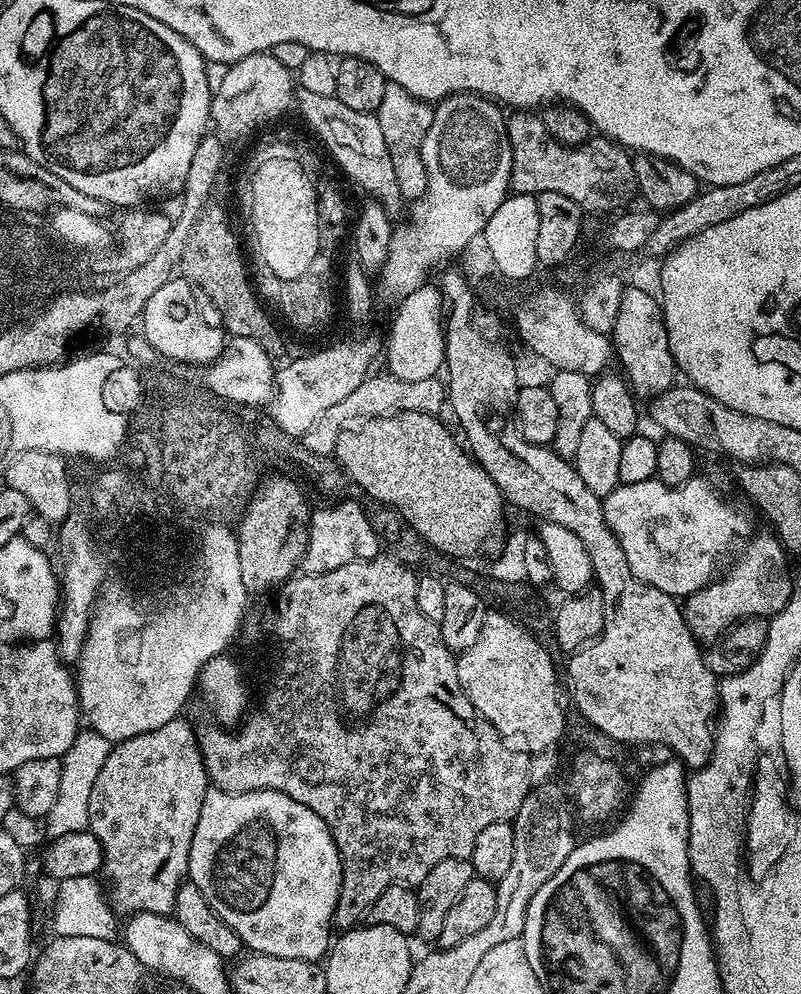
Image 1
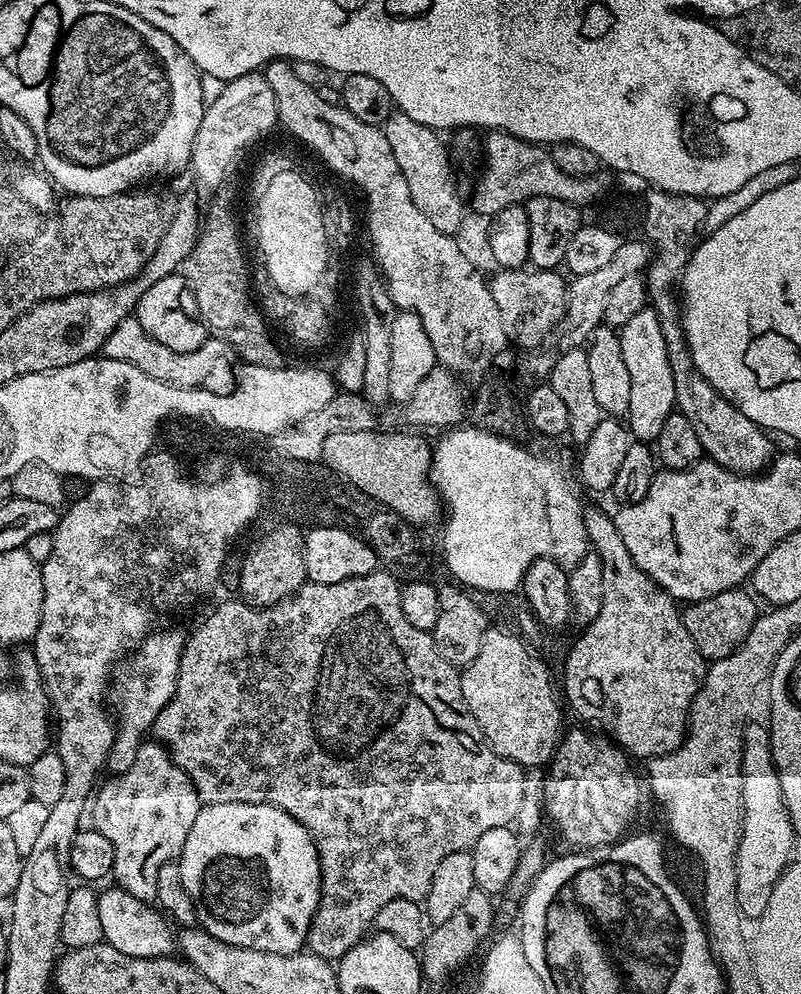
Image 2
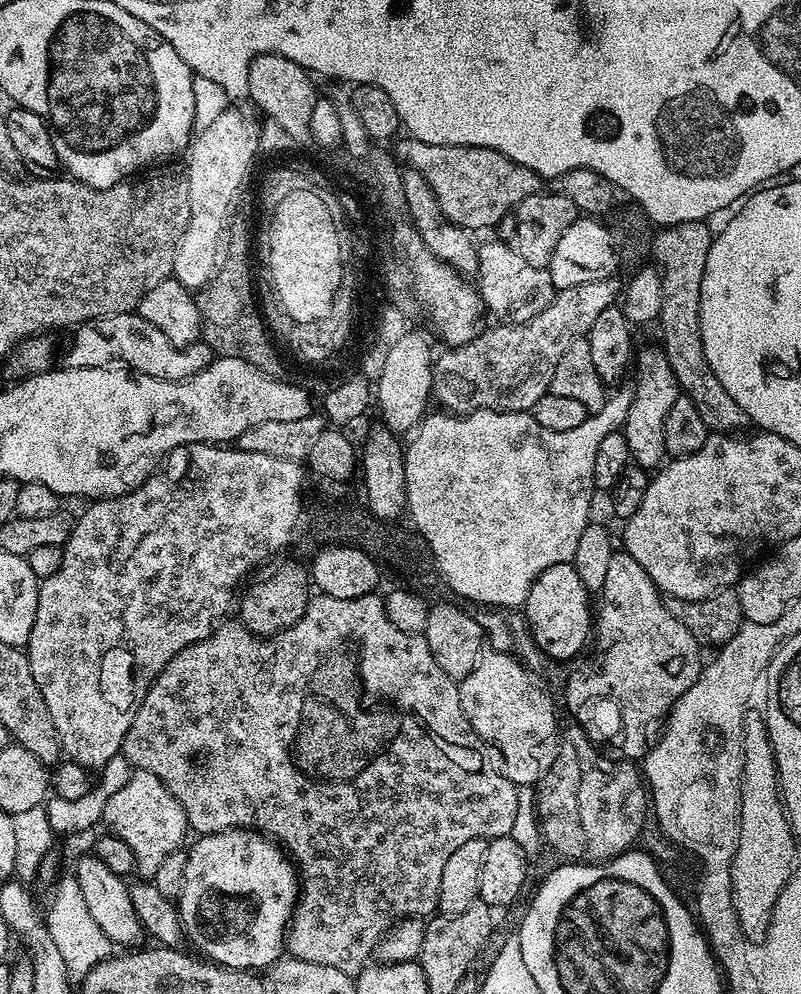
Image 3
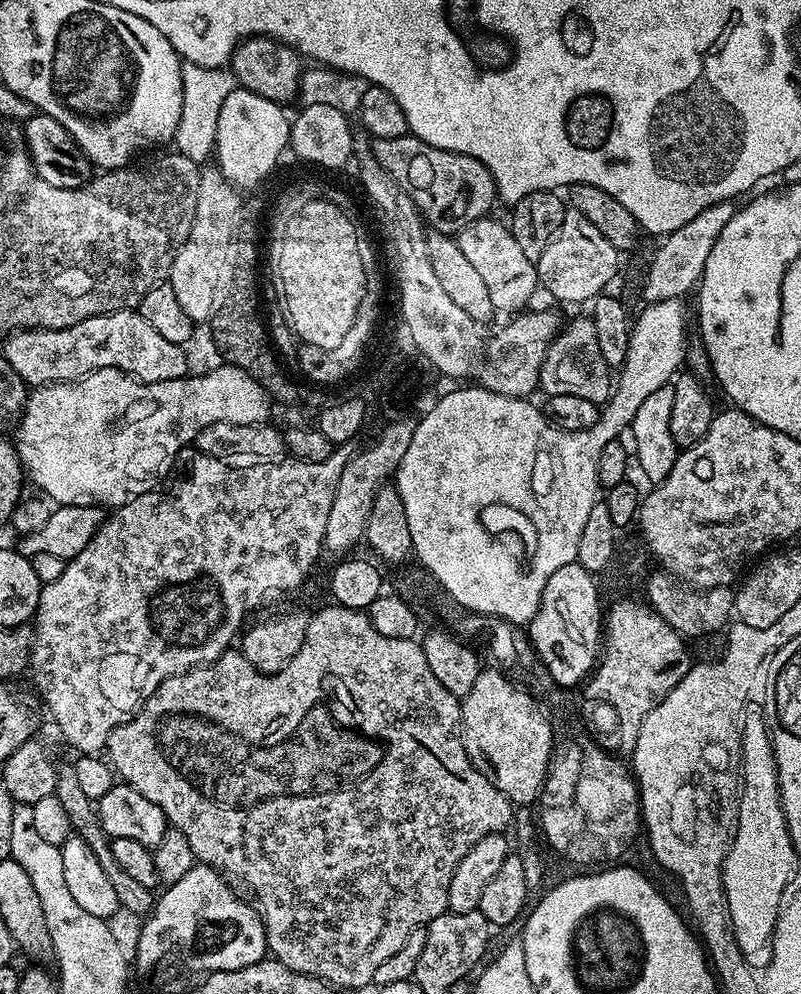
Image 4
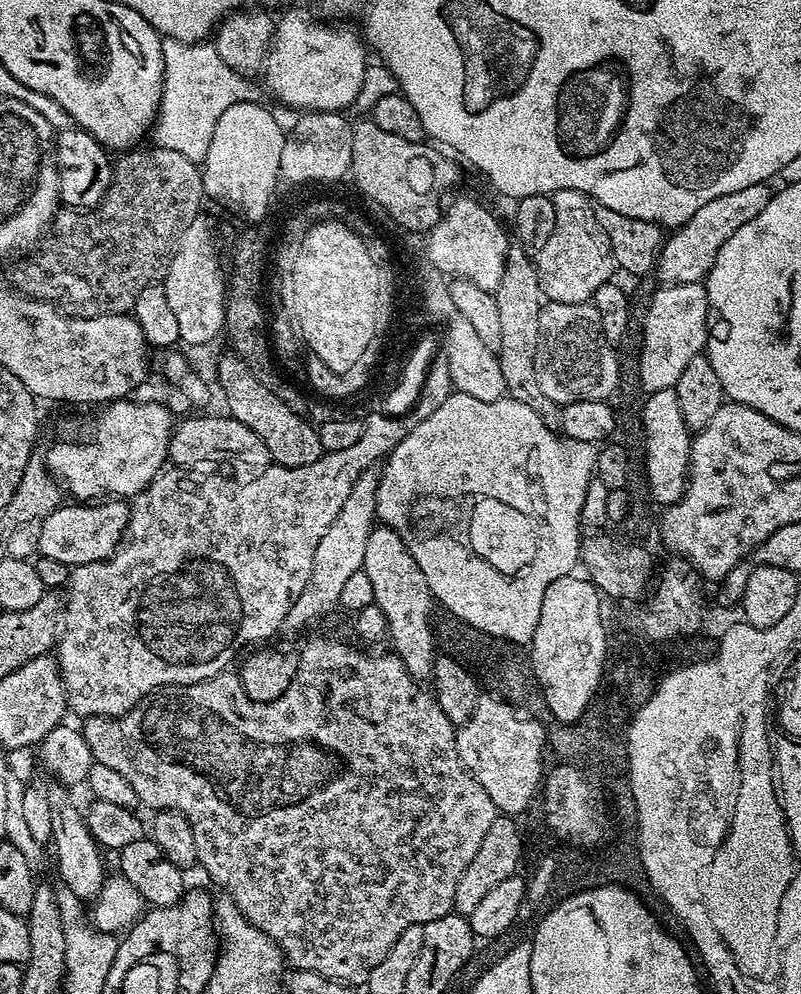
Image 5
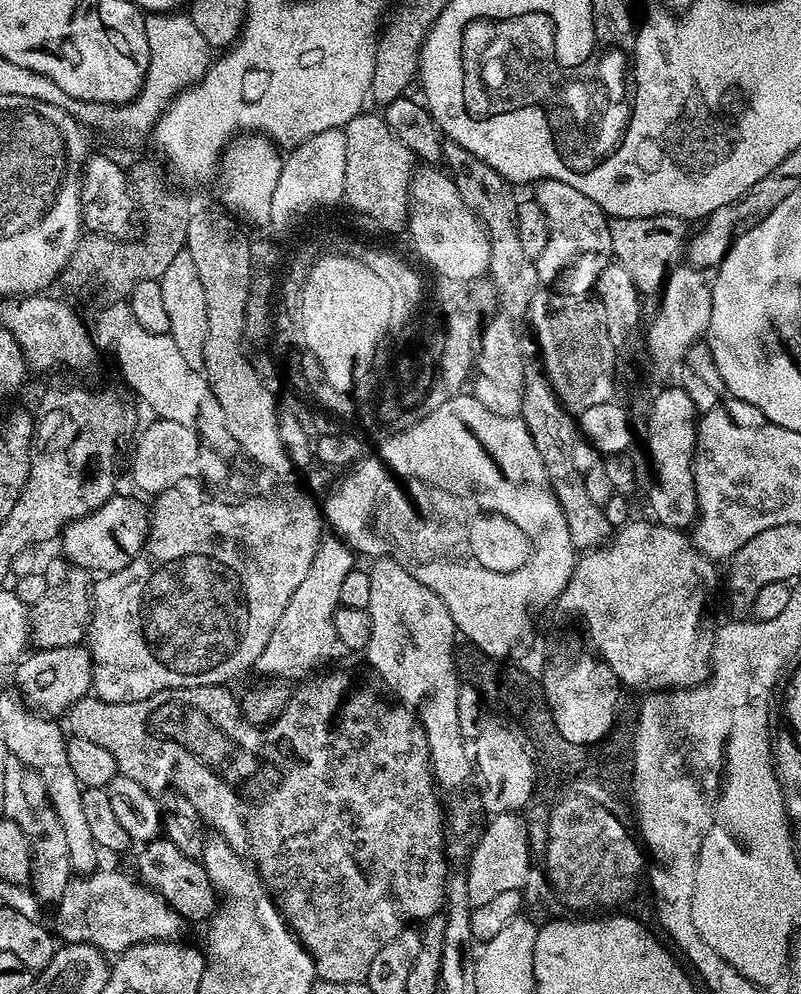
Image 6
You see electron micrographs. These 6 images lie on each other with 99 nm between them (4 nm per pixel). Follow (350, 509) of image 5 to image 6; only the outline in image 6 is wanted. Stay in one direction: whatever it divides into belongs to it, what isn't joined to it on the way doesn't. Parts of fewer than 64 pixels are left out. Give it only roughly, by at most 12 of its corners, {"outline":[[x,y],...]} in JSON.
{"outline":[[321,539],[255,671],[303,681],[337,651],[334,614],[354,567]]}

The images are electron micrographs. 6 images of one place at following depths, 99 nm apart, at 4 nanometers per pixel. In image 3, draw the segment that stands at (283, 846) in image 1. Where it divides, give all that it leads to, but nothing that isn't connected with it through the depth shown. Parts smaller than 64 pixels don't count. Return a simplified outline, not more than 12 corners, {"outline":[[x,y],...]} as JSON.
{"outline":[[247,828],[187,849],[185,937],[221,968],[285,955],[298,869]]}

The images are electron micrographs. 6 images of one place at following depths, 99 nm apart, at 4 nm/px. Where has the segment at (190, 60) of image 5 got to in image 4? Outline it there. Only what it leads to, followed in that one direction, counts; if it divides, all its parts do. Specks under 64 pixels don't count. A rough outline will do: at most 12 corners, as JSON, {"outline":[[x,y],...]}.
{"outline":[[185,63],[174,148],[204,166],[231,71]]}

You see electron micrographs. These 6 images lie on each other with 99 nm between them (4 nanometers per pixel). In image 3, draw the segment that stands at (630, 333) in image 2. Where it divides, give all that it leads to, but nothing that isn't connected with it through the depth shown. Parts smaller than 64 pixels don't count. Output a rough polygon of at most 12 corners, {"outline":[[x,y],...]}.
{"outline":[[659,347],[641,356],[622,431],[645,470],[666,456],[662,430],[682,393]]}

